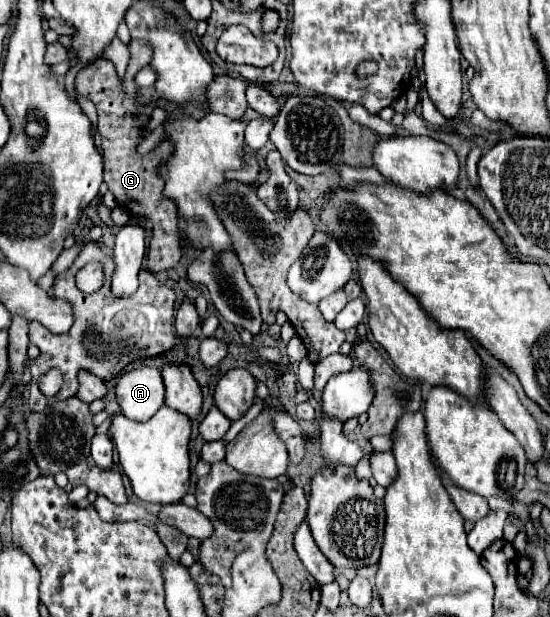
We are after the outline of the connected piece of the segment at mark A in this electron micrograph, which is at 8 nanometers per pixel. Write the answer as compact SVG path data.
M139 367L123 373L115 389L123 415L133 421L151 419L165 401L163 379L157 367Z

